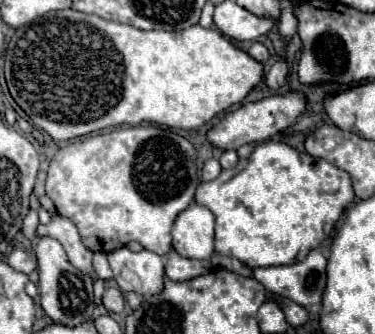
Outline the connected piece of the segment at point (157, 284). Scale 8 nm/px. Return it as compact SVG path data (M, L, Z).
M127 246L107 254L113 278L123 292L159 294L163 286L163 258L151 250L133 252Z

